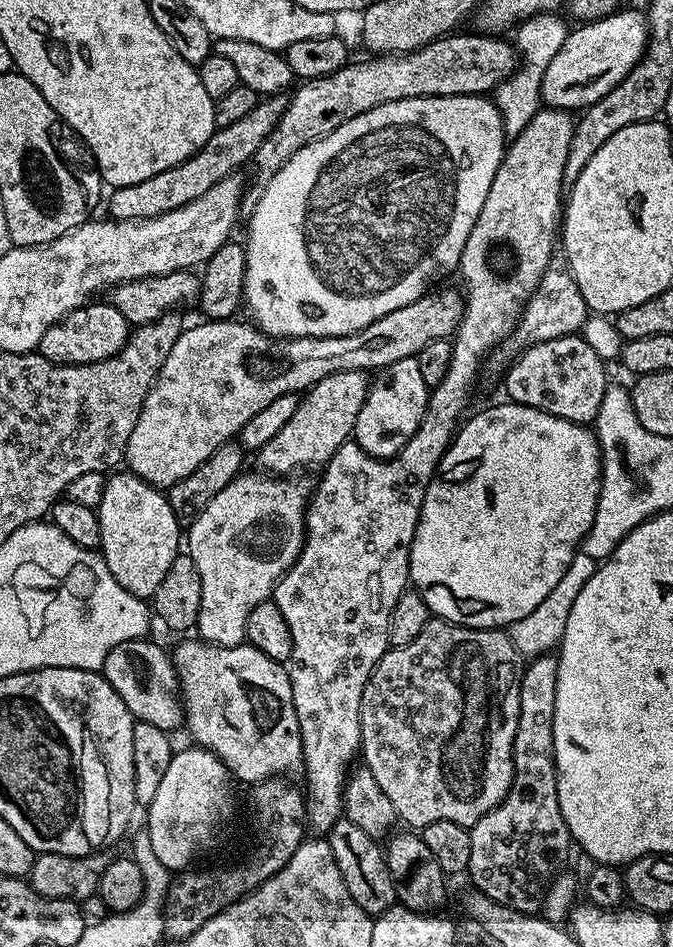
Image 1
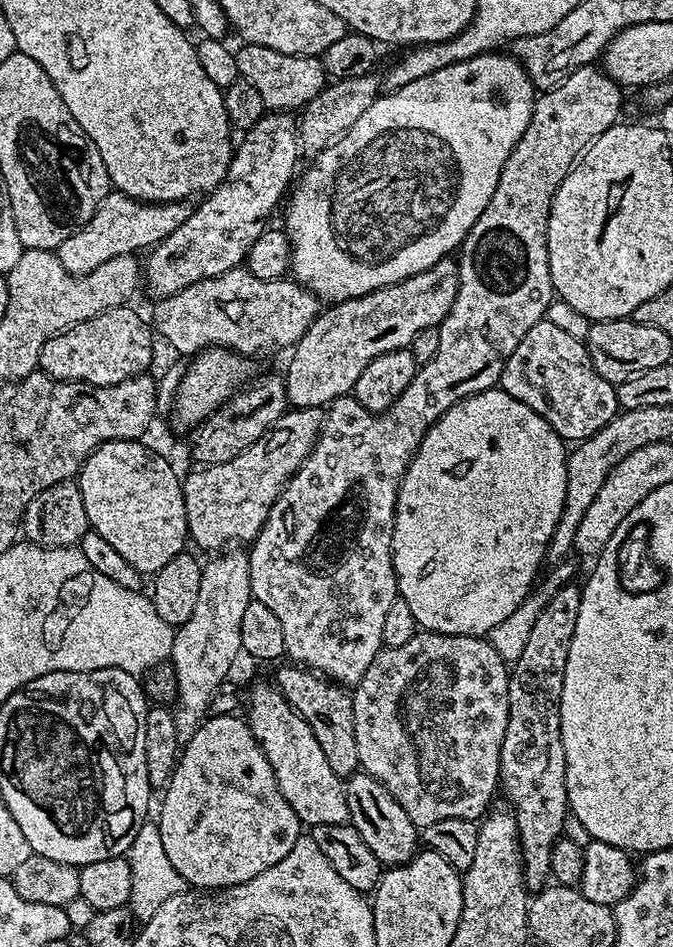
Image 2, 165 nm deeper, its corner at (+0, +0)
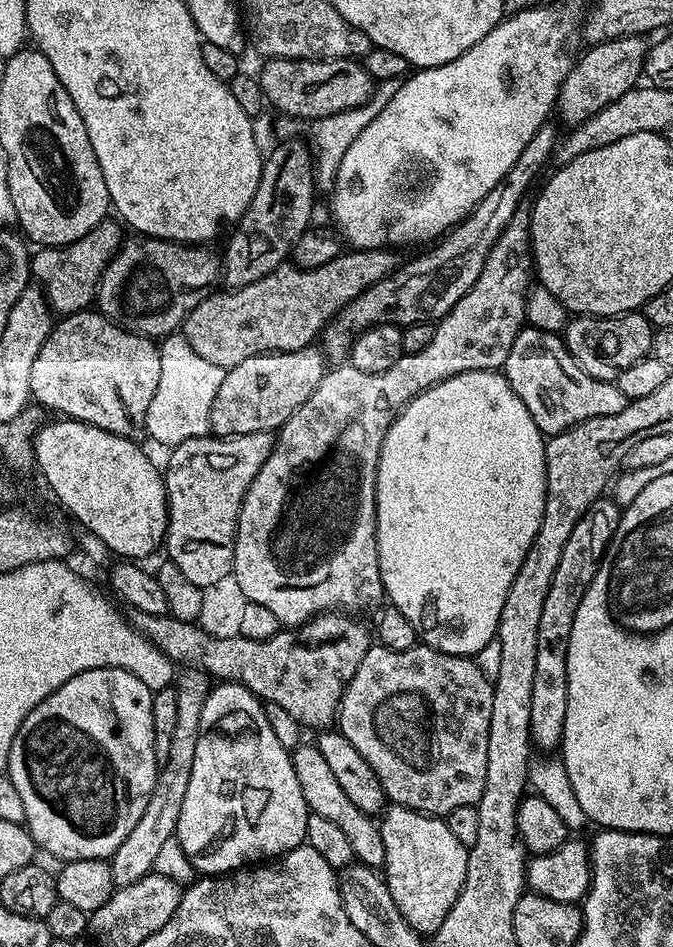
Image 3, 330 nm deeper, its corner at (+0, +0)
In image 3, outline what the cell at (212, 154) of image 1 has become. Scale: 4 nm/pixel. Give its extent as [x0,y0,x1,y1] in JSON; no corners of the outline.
[31,218,122,317]

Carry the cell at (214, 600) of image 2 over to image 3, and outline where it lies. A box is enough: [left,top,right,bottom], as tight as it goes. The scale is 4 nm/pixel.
[111,670,210,886]

